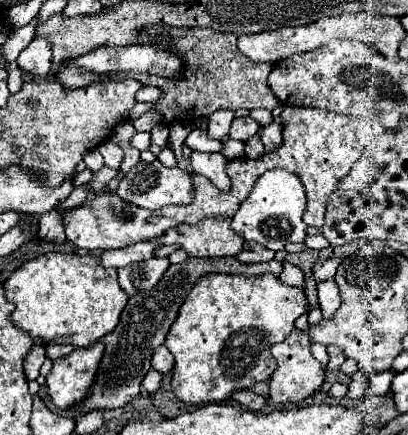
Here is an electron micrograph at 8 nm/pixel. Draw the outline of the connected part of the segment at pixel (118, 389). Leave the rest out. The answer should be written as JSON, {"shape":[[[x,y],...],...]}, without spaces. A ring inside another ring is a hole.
{"shape":[[[191,257],[183,263],[171,265],[165,271],[159,285],[155,285],[155,289],[151,289],[151,293],[139,293],[139,295],[129,299],[127,307],[121,313],[121,319],[119,319],[117,327],[103,337],[105,355],[101,359],[99,373],[97,373],[97,379],[91,387],[89,397],[85,399],[85,403],[81,407],[67,409],[61,415],[75,417],[75,415],[87,413],[91,409],[117,409],[117,407],[127,405],[133,397],[137,397],[139,389],[141,389],[141,381],[147,375],[147,371],[151,369],[153,349],[157,349],[159,345],[165,343],[169,327],[171,327],[171,323],[175,321],[175,317],[179,313],[179,307],[183,305],[183,301],[191,293],[195,281],[205,273],[241,273],[241,275],[275,273],[275,275],[279,275],[281,273],[281,263],[273,259],[273,261],[261,263],[261,265],[243,265],[235,257],[215,257],[215,259]]]}

